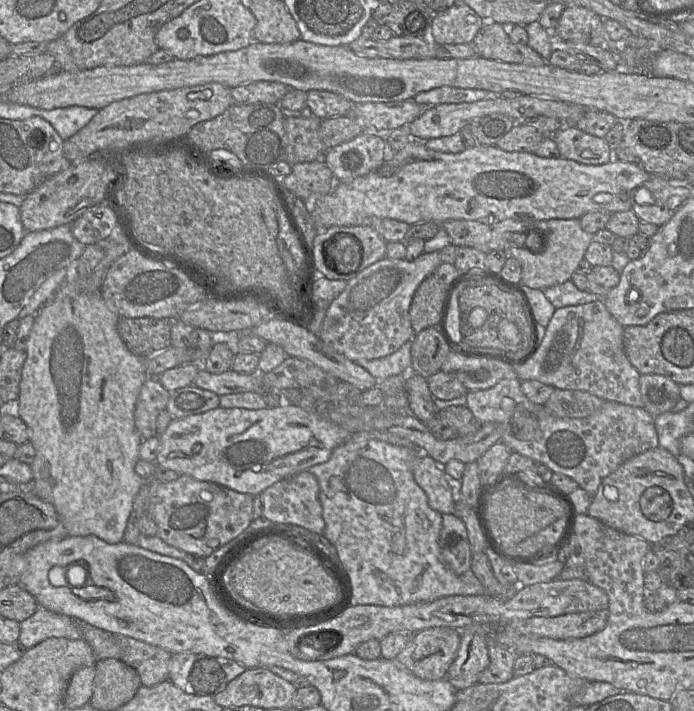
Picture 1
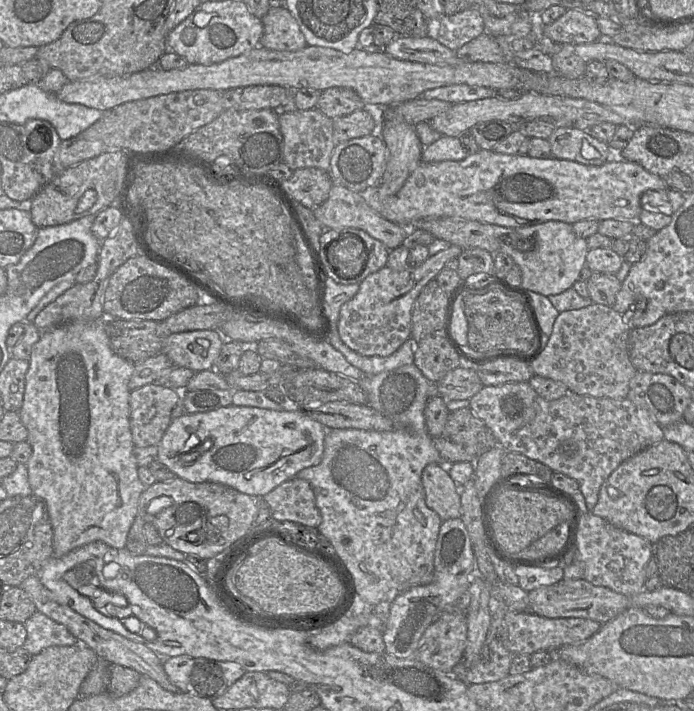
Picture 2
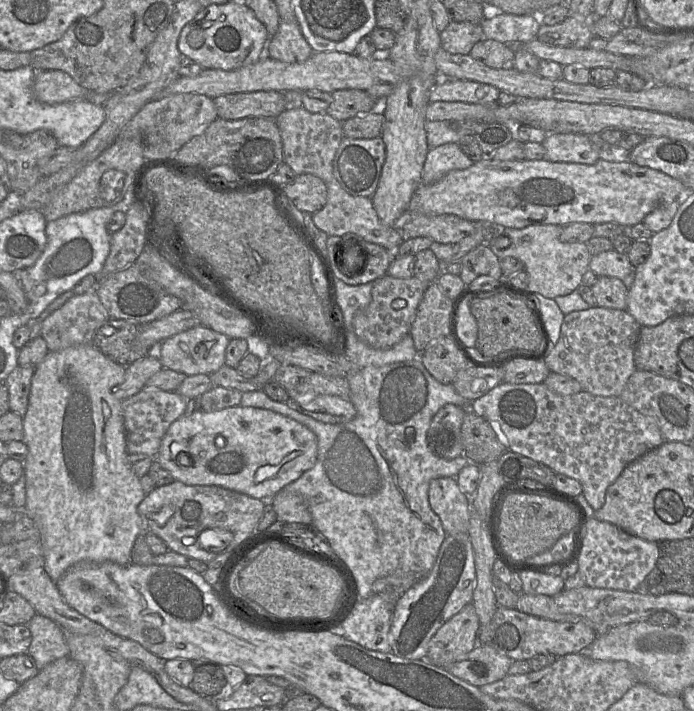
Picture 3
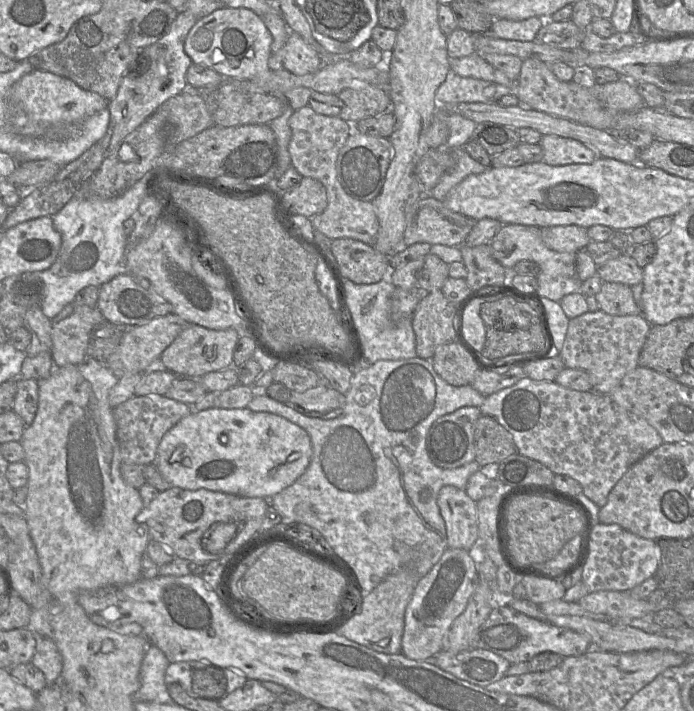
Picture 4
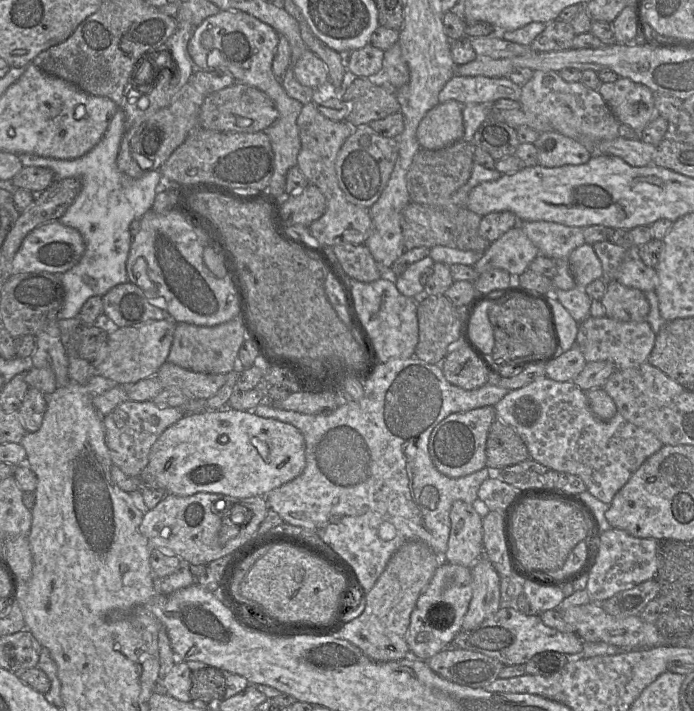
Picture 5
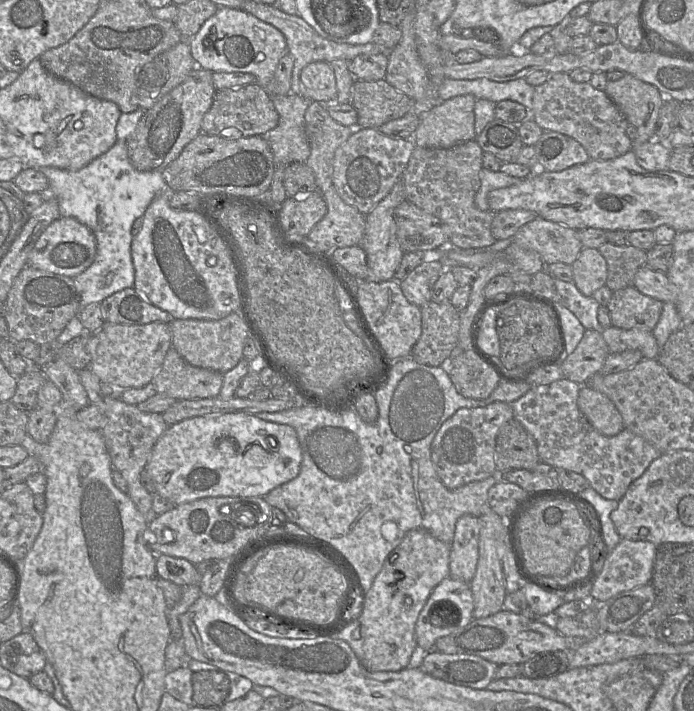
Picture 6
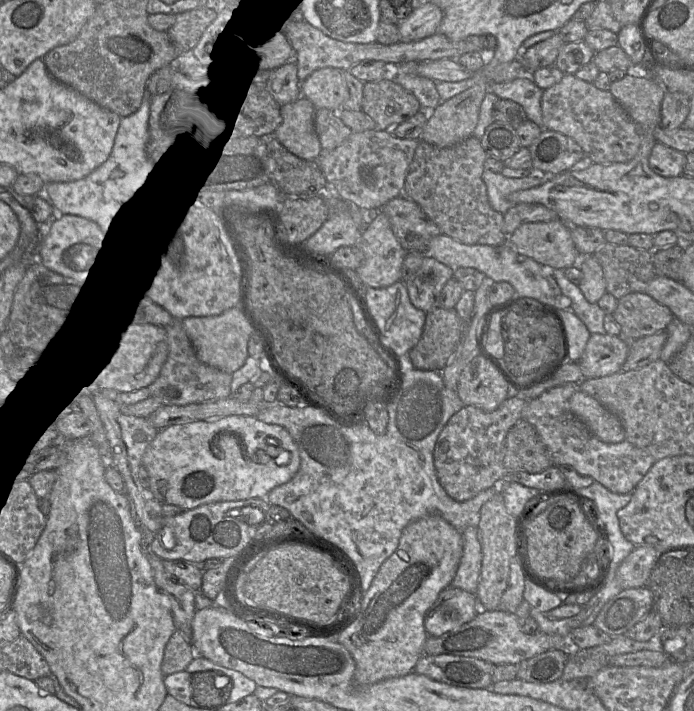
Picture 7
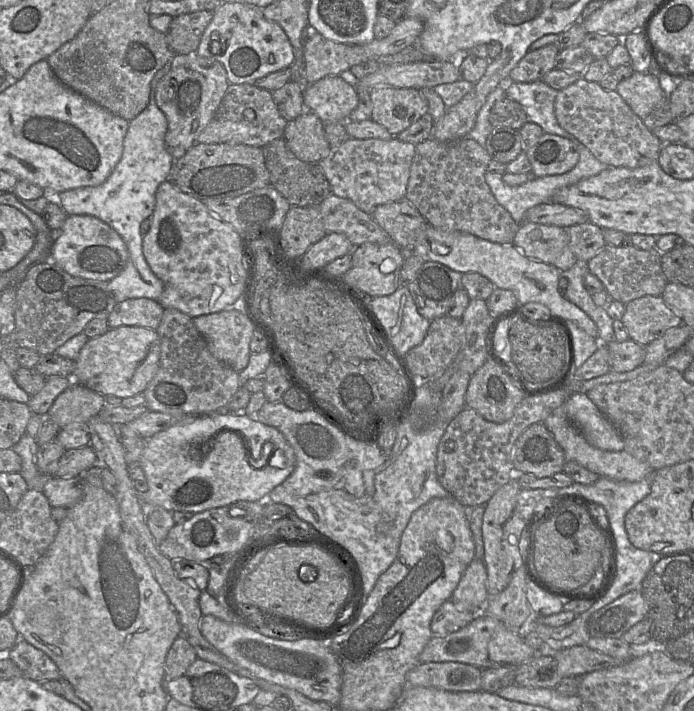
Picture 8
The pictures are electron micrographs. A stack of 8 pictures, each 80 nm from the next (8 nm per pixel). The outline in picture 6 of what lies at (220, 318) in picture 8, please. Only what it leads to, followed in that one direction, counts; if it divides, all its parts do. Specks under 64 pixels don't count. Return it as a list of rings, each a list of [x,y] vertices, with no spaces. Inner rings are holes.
[[[232,312],[220,320],[174,319],[170,322],[172,347],[191,365],[224,374],[243,358],[243,347],[250,336],[243,316]]]

